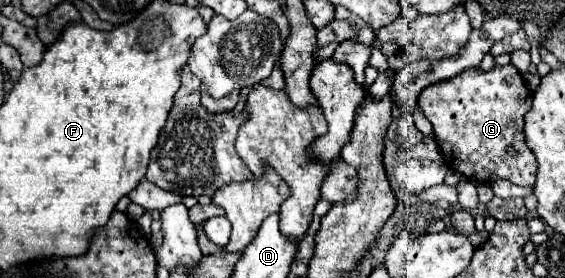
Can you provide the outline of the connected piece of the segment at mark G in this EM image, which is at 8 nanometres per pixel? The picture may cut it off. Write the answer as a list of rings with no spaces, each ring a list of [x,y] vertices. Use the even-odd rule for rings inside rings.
[[[514,65],[494,67],[490,71],[468,69],[448,81],[426,87],[418,97],[424,117],[434,127],[442,155],[454,171],[478,183],[508,179],[520,187],[534,187],[536,179],[536,159],[524,145],[522,135],[524,115],[530,111],[530,103],[532,91]],[[510,147],[516,149],[516,155],[508,153]]]

